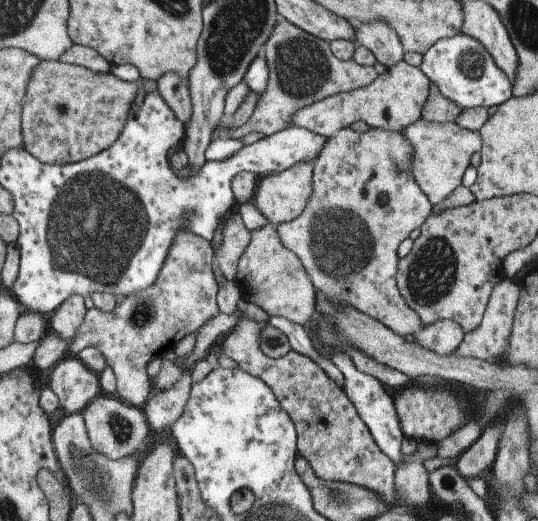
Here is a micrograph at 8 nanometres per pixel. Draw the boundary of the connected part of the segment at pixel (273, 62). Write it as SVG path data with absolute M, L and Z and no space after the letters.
M287 19L275 26L264 45L269 69L267 88L256 102L254 113L242 127L229 129L228 120L217 126L217 134L221 138L243 138L253 131L261 132L265 137L275 134L290 126L296 110L337 93L363 88L378 75L373 66L361 66L353 59L342 61L335 58L329 42L301 30Z

